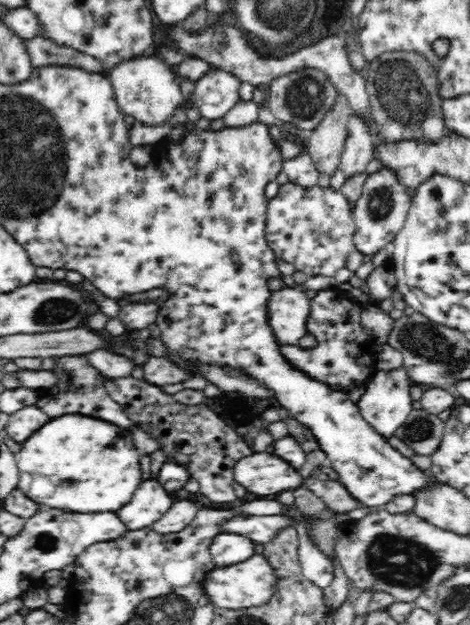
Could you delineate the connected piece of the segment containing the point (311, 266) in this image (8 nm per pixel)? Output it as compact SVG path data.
M288 181L279 185L275 197L268 200L266 208L264 239L267 248L274 252L274 256L293 264L295 270L313 276L334 277L341 268L346 267L349 255L356 250L353 235L356 224L353 218L352 203L349 197L339 187L332 187L329 183L311 186Z

